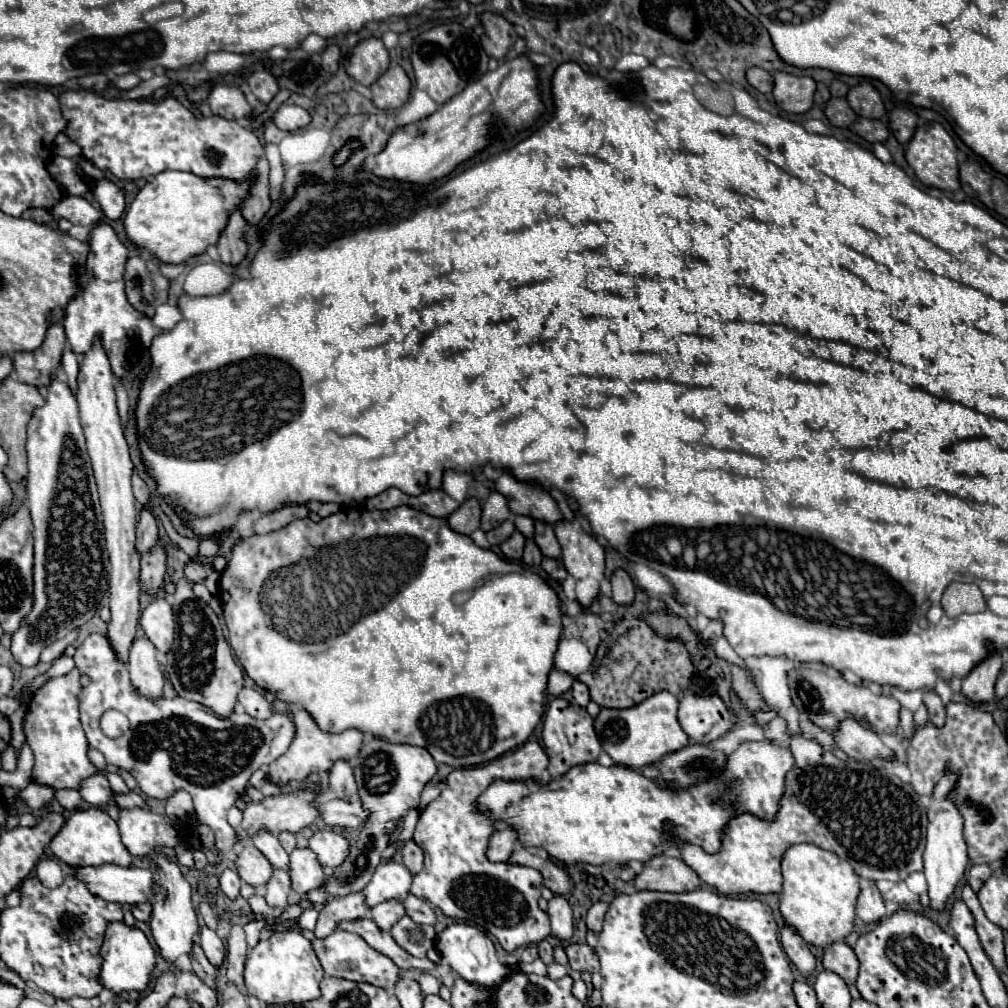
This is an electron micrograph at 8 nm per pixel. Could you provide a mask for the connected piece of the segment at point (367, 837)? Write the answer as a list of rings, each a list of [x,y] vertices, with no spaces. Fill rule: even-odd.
[[[373,735],[365,737],[365,743],[359,751],[359,759],[355,761],[355,781],[361,793],[361,801],[371,813],[349,857],[333,871],[333,879],[325,879],[323,887],[327,889],[329,897],[345,897],[349,893],[365,889],[365,885],[371,881],[377,865],[383,859],[383,849],[389,843],[389,831],[405,815],[407,809],[417,807],[419,793],[435,775],[437,763],[425,747],[391,743]]]

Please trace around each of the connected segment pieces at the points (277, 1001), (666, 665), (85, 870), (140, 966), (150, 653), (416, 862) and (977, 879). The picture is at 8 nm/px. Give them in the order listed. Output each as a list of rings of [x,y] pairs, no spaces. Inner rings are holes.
[[[285,929],[281,933],[271,935],[269,939],[261,939],[251,951],[245,961],[245,985],[247,991],[271,1005],[285,1005],[285,1003],[301,1003],[319,997],[319,981],[325,977],[325,971],[313,951],[313,943],[301,935],[297,929]]]
[[[619,619],[609,631],[617,635],[607,655],[601,659],[595,671],[585,671],[577,679],[585,683],[591,691],[591,699],[601,709],[629,709],[645,701],[657,691],[669,691],[673,695],[683,695],[693,679],[693,659],[685,643],[677,637],[663,637],[643,619],[627,621]]]
[[[113,863],[97,867],[75,867],[75,879],[85,883],[85,887],[105,899],[117,901],[121,905],[137,905],[149,901],[153,873],[145,867],[121,867]]]
[[[117,921],[109,925],[105,933],[105,943],[101,947],[101,955],[105,959],[105,965],[101,969],[101,983],[105,987],[113,989],[115,993],[133,991],[133,989],[143,991],[147,987],[149,975],[155,969],[155,949],[147,939],[147,935],[137,925],[129,927],[125,925],[125,921]]]
[[[145,635],[133,641],[129,653],[129,673],[131,673],[131,683],[137,687],[141,695],[145,697],[163,695],[165,677],[159,663],[159,651]]]
[[[409,839],[403,847],[403,861],[413,875],[419,873],[423,867],[423,849],[413,839]]]
[[[981,863],[981,865],[973,865],[971,869],[969,869],[969,873],[967,873],[967,883],[973,887],[973,891],[977,891],[989,877],[991,877],[991,867],[989,865],[985,865],[985,863]]]

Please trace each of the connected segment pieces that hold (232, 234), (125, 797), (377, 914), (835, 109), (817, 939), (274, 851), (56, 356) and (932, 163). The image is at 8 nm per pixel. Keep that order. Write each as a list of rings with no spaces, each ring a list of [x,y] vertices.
[[[239,211],[229,217],[229,225],[227,225],[225,233],[221,233],[221,239],[217,241],[217,251],[221,255],[221,263],[237,267],[247,257],[247,243],[243,239],[245,227],[247,227],[247,223]]]
[[[129,791],[129,793],[113,793],[113,799],[115,799],[115,803],[119,805],[119,807],[133,807],[133,805],[141,805],[141,807],[145,807],[145,803],[143,803],[143,799],[135,793],[135,791]]]
[[[395,899],[383,901],[371,909],[373,921],[385,931],[389,931],[403,915],[405,915],[405,905],[401,901],[395,901]]]
[[[845,97],[829,99],[825,105],[825,115],[827,115],[829,123],[835,127],[849,127],[857,119],[857,115],[853,113],[853,109],[849,107]]]
[[[795,843],[789,845],[783,853],[783,889],[781,889],[781,915],[787,925],[793,925],[797,933],[809,943],[817,947],[829,947],[835,941],[843,941],[853,931],[855,921],[855,901],[859,895],[861,877],[855,873],[849,861],[839,859],[835,853],[825,851],[813,843]]]
[[[259,829],[251,837],[251,841],[273,863],[273,867],[279,867],[279,869],[287,869],[289,867],[289,855],[281,847],[281,843],[277,841],[277,835],[275,833],[271,833],[267,829]]]
[[[51,325],[43,345],[31,353],[15,353],[15,377],[27,385],[49,387],[51,379],[57,375],[63,351],[67,349],[67,339],[63,325]]]
[[[927,123],[917,127],[913,139],[905,147],[905,159],[913,167],[917,179],[927,185],[941,191],[957,191],[959,185],[959,169],[957,169],[957,157],[955,157],[955,143],[951,135],[943,129],[941,123]]]

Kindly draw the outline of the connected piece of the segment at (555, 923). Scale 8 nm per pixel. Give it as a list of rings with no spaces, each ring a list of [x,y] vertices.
[[[555,895],[551,901],[549,901],[549,909],[547,909],[547,915],[551,919],[551,927],[553,927],[553,935],[557,939],[569,939],[573,935],[573,911],[567,903],[565,897],[561,895]]]

